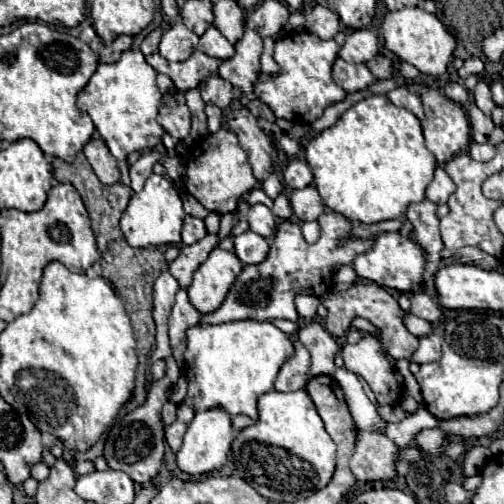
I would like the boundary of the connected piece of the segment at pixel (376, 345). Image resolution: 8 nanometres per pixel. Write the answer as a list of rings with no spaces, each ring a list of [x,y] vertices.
[[[368,335],[368,337],[362,337],[358,343],[344,343],[342,357],[344,357],[344,367],[360,375],[368,383],[368,387],[372,389],[380,405],[400,403],[402,399],[400,395],[392,397],[394,391],[400,389],[394,377],[394,363],[384,353],[378,337]]]

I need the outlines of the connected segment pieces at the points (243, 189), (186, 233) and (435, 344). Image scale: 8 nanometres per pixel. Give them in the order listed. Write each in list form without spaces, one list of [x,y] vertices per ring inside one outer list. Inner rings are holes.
[[[220,129],[214,135],[208,135],[204,141],[200,141],[188,161],[186,161],[186,175],[184,175],[184,187],[186,191],[200,201],[202,207],[208,211],[218,213],[234,213],[238,207],[238,199],[252,191],[256,187],[256,177],[252,173],[252,165],[248,161],[246,151],[240,147],[238,137],[230,129]]]
[[[186,215],[186,219],[184,219],[184,227],[182,227],[182,243],[192,245],[192,243],[204,239],[206,233],[208,233],[208,231],[206,231],[202,219],[196,219],[196,217]]]
[[[430,333],[420,337],[420,347],[416,349],[416,353],[412,355],[410,361],[416,363],[428,363],[428,361],[438,361],[442,355],[442,337]]]

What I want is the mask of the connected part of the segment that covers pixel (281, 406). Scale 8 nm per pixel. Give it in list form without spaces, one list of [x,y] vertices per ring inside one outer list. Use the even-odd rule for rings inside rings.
[[[306,389],[292,393],[268,391],[258,399],[258,413],[258,421],[242,429],[232,443],[238,475],[276,503],[300,501],[324,489],[334,475],[336,443],[326,433]]]

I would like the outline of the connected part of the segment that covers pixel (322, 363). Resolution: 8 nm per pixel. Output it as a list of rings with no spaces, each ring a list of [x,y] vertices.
[[[306,321],[300,323],[300,329],[296,331],[302,345],[310,351],[310,377],[318,375],[332,375],[334,369],[334,353],[338,349],[338,343],[334,335],[330,335],[322,323],[318,321]]]

